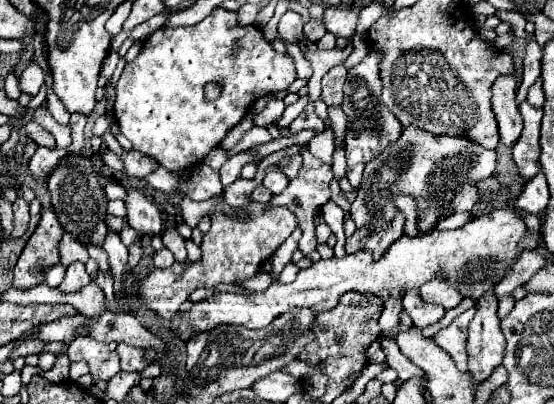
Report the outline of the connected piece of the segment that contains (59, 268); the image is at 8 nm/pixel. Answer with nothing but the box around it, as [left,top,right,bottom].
[44,265,64,287]

